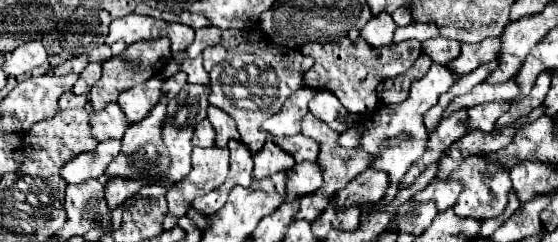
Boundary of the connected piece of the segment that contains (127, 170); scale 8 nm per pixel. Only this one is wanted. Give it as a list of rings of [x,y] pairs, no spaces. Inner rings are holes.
[[[177,72],[177,74],[173,74],[173,78],[165,78],[163,82],[165,82],[165,98],[161,98],[161,102],[157,102],[157,106],[153,106],[153,110],[149,110],[149,114],[141,122],[129,124],[129,128],[125,130],[125,136],[123,136],[123,146],[121,146],[119,156],[105,170],[107,178],[121,176],[121,178],[143,180],[147,176],[161,174],[161,172],[165,172],[169,168],[171,158],[169,158],[169,150],[167,150],[165,142],[161,138],[161,124],[165,122],[165,106],[187,84],[187,78],[185,78],[185,72]]]

